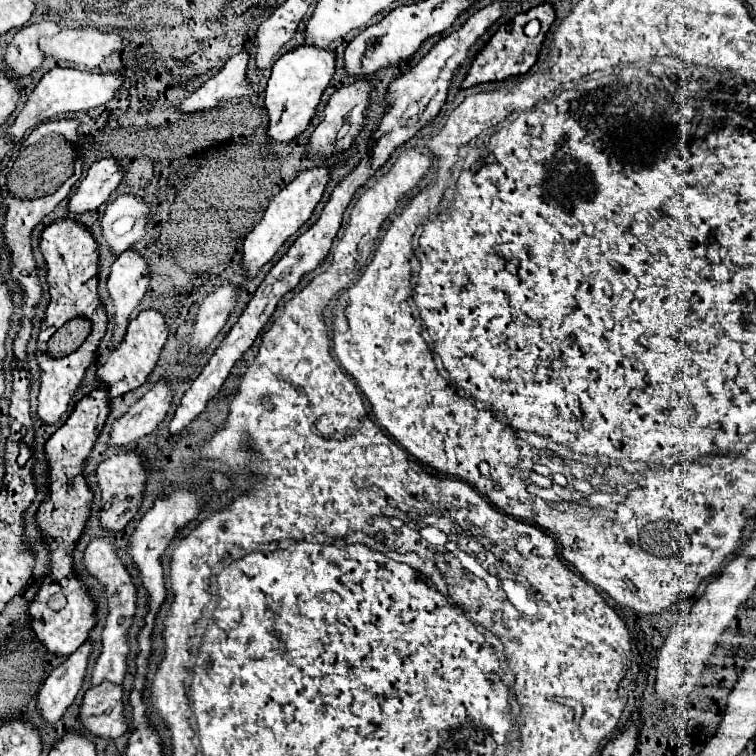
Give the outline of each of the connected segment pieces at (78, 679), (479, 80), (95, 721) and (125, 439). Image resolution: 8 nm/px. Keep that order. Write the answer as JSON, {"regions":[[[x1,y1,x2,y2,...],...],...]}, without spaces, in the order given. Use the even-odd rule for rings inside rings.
{"regions":[[[92,640,84,642,44,680,38,698,38,708,46,722,58,722,66,708,74,702,86,678,86,666,92,650,94,650]],[[542,4,542,6,536,6,528,12,522,12,522,14,516,14,510,22,510,30,504,32,504,34,494,34,490,38,490,42,476,54,476,58,472,60,470,64,470,72,468,76,464,78,462,86,460,88,470,88,470,86,478,86,478,84,486,84,486,82,502,82,510,76,518,76,518,74,526,74,532,64,536,62,536,56,538,56,538,50,542,46,542,40,546,36,546,32,550,30,554,22,554,10,550,4],[530,20,540,20,540,34,536,38,528,38,524,36,524,26,530,22]],[[102,682,86,692,80,720,82,724,100,738,118,738,128,730,124,720,124,686]],[[158,380,158,384,150,392,146,392,146,396,142,396,134,406,130,406,128,412,114,424,110,444,128,446,130,442,154,432,170,412,172,398,174,390,164,380]]]}

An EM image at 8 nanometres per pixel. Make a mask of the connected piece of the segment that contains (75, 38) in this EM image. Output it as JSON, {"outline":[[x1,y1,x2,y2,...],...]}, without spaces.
{"outline":[[98,28,62,30,54,38,42,38,42,52,66,66,96,70,110,54,122,50,122,32,102,32]]}

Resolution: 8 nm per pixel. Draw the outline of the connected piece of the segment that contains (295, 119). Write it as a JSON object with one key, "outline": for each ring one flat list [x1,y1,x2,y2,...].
{"outline":[[300,46,276,60,266,86,266,108,270,114,268,136,276,142,290,142,306,130,316,114,324,90,336,72,336,54,318,46]]}

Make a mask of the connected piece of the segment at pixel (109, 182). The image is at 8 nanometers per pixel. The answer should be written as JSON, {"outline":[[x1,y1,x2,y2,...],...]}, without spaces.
{"outline":[[116,158,98,160,96,164,92,164,86,178,80,182,80,188,72,196,68,210,72,214,96,210,124,182,124,174,126,170,118,164]]}

